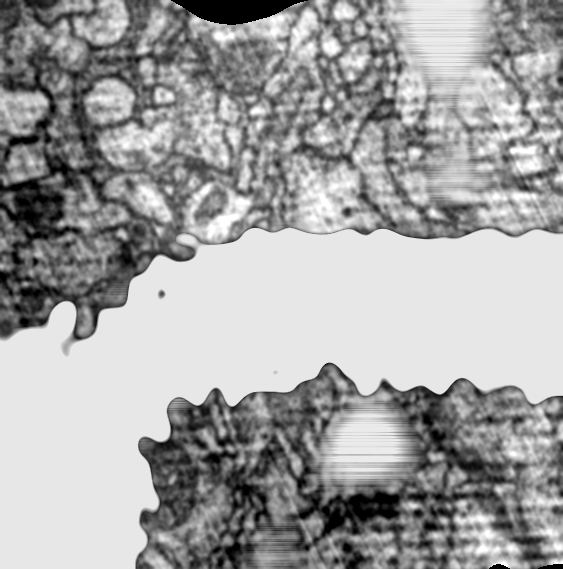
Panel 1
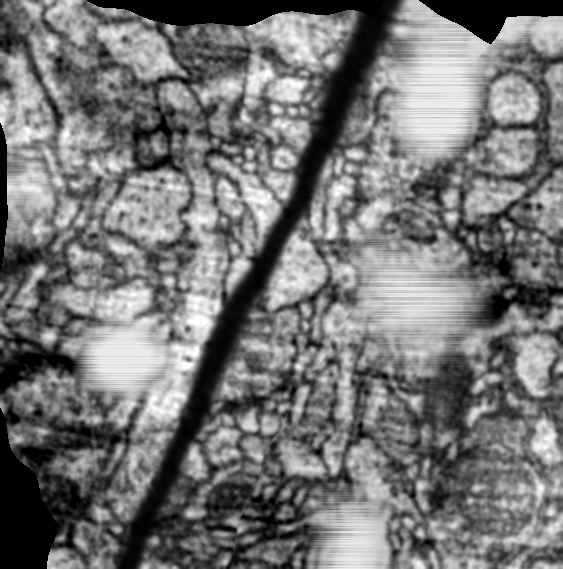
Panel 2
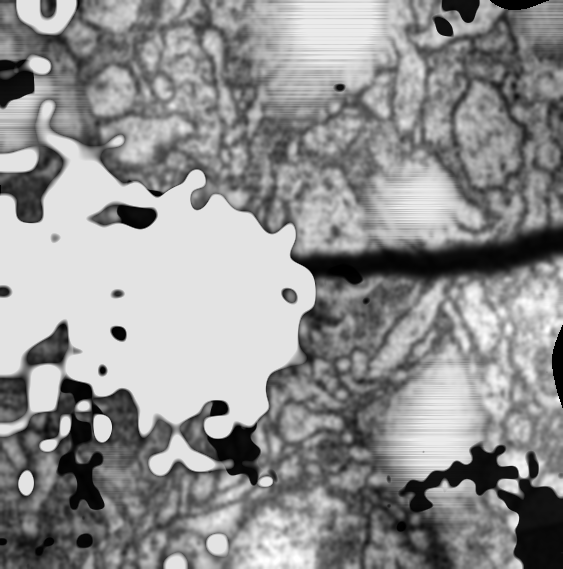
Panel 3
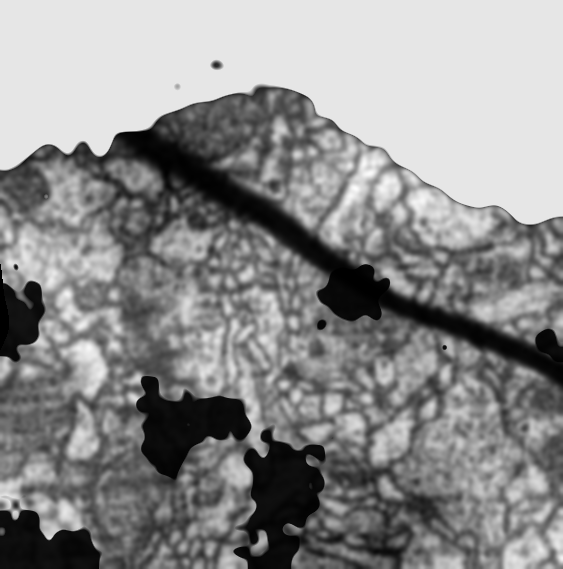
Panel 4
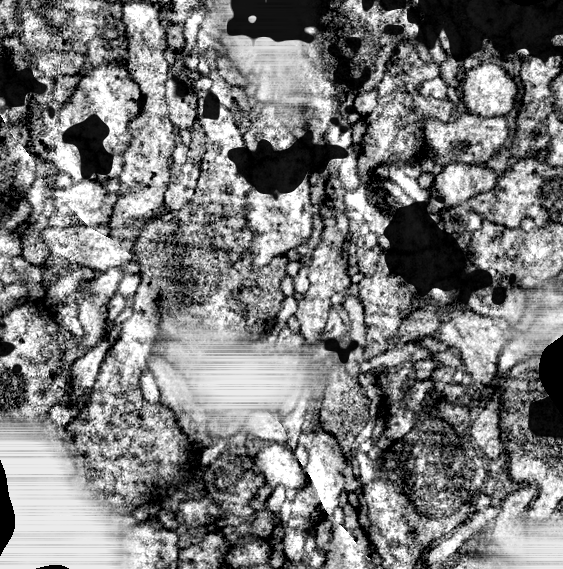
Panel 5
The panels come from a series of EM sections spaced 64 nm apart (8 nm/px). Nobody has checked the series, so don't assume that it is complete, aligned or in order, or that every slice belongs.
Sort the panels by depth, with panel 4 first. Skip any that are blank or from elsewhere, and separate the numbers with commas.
4, 2, 5, 1, 3

